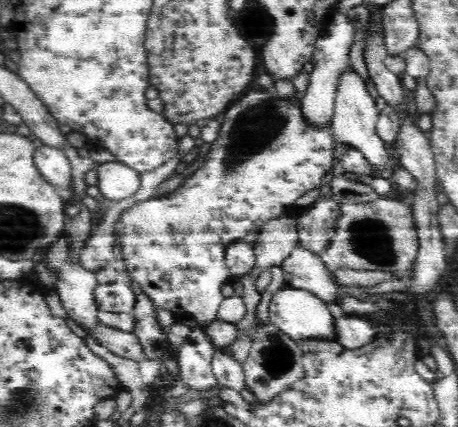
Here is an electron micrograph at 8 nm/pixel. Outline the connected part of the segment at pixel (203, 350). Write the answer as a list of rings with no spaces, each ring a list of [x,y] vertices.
[[[194,326],[187,342],[175,353],[179,366],[178,378],[192,389],[207,390],[216,385],[210,367],[216,351],[213,343],[200,332],[200,328]]]

